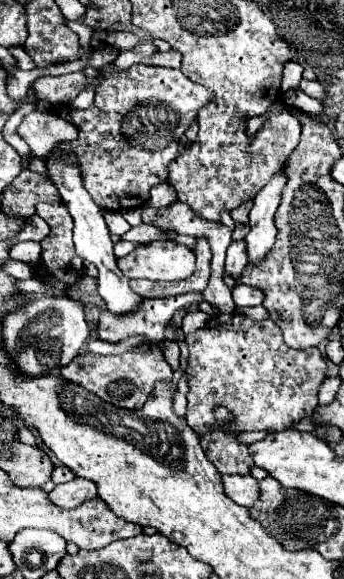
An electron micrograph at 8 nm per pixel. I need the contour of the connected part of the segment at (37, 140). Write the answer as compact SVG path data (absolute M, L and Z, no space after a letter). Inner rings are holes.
M38 110L24 116L24 120L16 132L30 146L32 154L40 160L46 160L46 154L60 140L76 138L76 128L70 122L58 118L50 112L38 112Z

